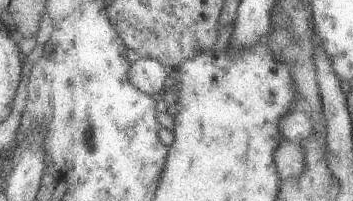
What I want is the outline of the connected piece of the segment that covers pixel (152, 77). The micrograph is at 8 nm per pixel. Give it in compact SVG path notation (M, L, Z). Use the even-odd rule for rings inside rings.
M139 57L128 70L129 79L142 92L156 96L167 85L171 69L159 60Z

